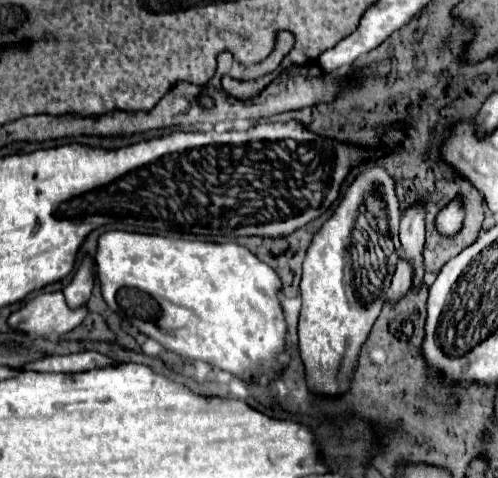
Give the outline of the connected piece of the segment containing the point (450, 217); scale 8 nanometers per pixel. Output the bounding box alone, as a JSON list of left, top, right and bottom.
[436,200,464,236]

